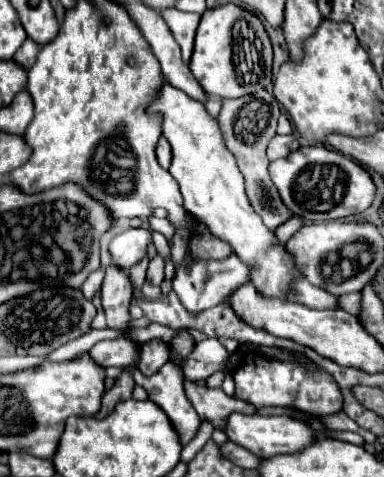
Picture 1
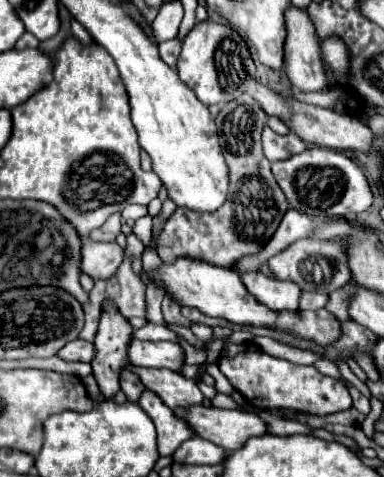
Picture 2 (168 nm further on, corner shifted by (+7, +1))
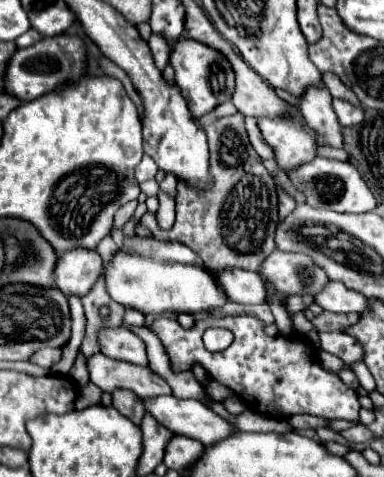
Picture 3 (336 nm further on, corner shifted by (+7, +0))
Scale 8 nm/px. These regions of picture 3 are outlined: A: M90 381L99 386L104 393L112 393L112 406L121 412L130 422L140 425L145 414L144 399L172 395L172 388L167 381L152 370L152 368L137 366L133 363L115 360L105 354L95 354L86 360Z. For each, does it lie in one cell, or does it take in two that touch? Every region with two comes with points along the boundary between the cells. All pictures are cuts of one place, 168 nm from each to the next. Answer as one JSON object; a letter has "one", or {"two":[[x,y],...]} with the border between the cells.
{"A":{"two":[[112,393],[119,387],[125,387],[134,391],[143,399]]}}

